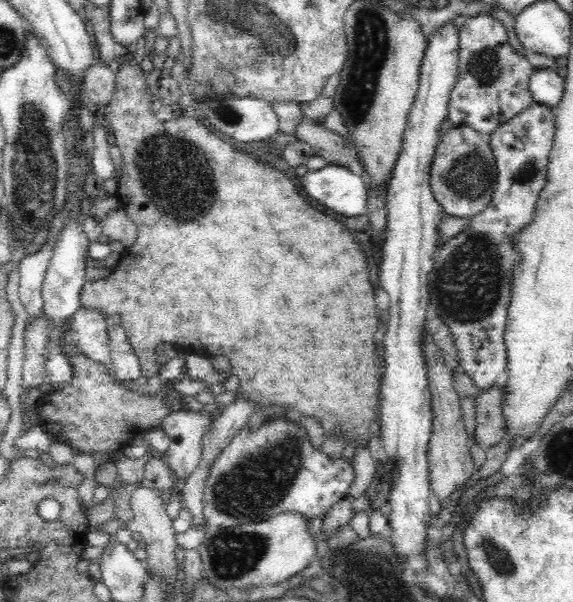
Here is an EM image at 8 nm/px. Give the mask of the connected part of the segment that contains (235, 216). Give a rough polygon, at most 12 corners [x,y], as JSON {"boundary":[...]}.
{"boundary":[[140,65],[102,111],[138,229],[81,307],[368,448],[365,247]]}

